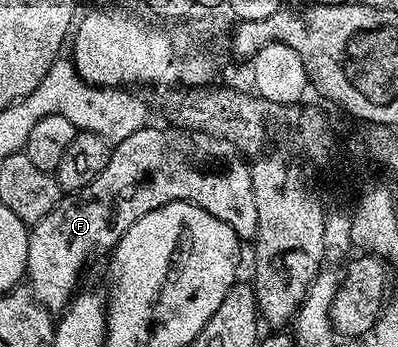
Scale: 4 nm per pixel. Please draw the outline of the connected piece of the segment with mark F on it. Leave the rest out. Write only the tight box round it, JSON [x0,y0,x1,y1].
[25,126,259,314]

